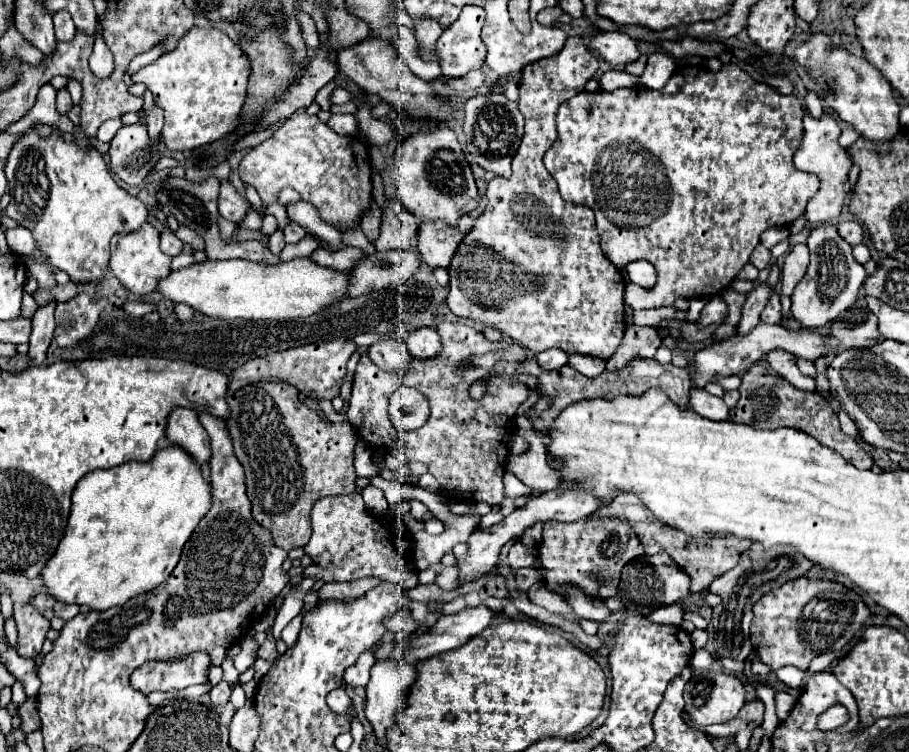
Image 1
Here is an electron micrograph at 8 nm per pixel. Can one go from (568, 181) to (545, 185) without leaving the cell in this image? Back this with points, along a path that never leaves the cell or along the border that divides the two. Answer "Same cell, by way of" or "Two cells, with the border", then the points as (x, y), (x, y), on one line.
Two cells, with the border (557, 128), (557, 140), (544, 156), (545, 167), (555, 178), (555, 181), (557, 181), (559, 193), (566, 202), (583, 204), (594, 211), (596, 229)

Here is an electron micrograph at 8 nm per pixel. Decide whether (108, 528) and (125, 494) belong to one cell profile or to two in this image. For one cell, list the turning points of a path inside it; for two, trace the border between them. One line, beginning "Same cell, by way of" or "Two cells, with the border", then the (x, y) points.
Same cell, by way of (125, 513)

